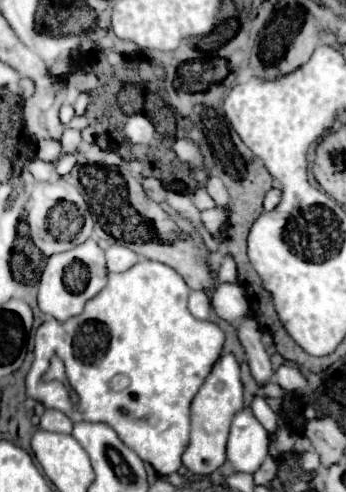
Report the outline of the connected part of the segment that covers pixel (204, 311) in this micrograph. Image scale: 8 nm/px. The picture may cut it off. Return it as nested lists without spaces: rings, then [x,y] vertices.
[[[191,291],[189,295],[189,311],[197,319],[209,319],[211,315],[211,299],[205,291]]]

